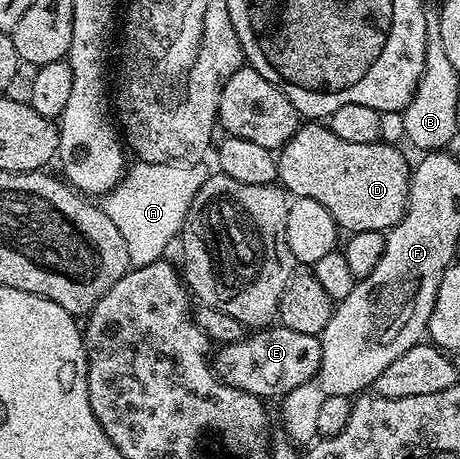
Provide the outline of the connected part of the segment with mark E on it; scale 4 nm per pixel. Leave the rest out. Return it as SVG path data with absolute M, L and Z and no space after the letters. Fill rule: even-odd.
M278 323L251 332L241 341L221 346L213 354L212 364L224 384L263 399L281 399L288 391L296 391L300 383L308 383L308 379L318 374L321 355L322 342L318 337L292 331Z

